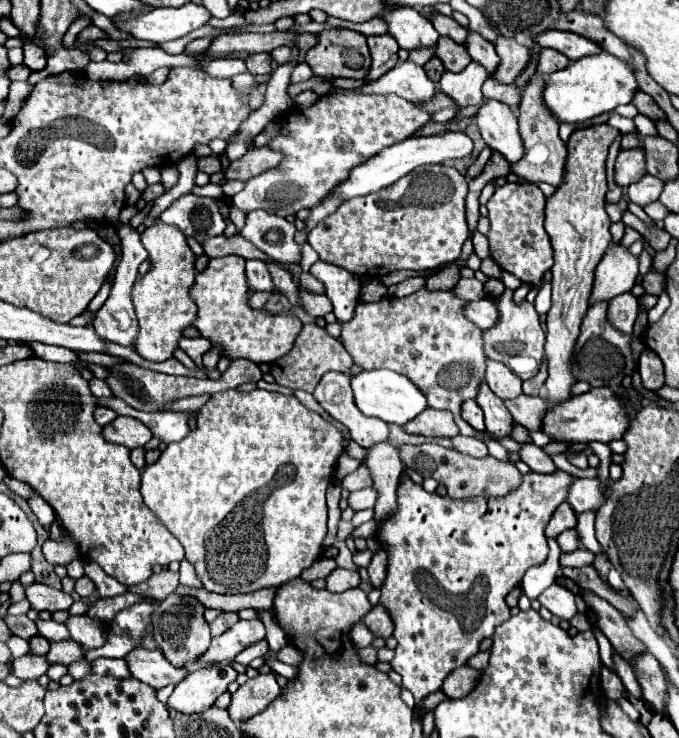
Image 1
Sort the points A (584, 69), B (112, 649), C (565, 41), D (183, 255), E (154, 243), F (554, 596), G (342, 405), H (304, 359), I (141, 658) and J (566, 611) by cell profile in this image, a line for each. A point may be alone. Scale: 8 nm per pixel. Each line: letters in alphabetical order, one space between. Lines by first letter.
A
B
C
D E
F J
G
H
I

